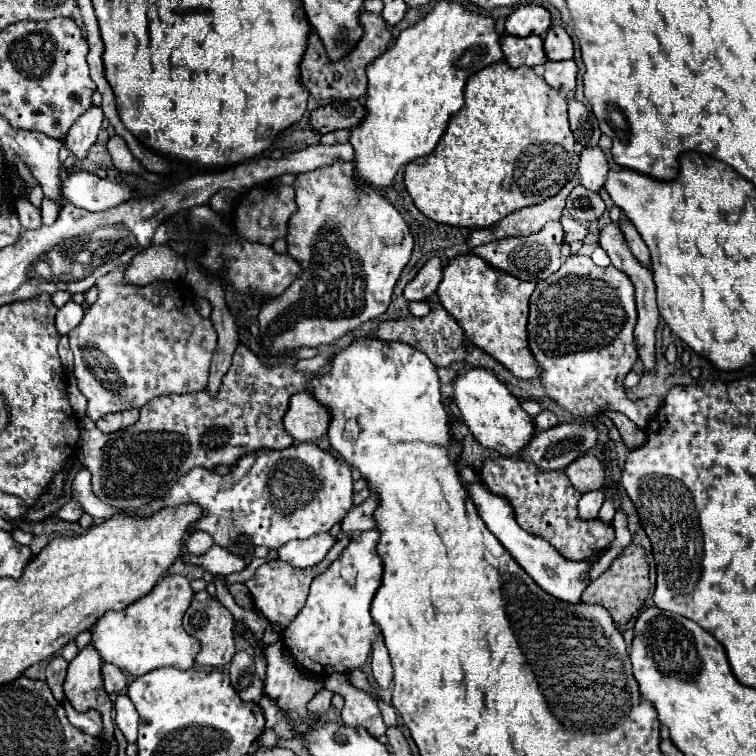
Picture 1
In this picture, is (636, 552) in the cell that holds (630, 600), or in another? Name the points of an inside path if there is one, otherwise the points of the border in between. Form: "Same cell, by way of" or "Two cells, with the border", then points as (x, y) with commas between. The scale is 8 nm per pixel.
Same cell, by way of (628, 576)

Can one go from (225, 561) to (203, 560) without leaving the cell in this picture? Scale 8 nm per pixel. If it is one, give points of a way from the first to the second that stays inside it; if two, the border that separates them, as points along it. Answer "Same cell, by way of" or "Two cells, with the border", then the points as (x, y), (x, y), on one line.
Same cell, by way of (214, 562)

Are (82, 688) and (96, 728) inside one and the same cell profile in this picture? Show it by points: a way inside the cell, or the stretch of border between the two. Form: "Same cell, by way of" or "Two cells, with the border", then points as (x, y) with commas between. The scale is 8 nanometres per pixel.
Two cells, with the border (65, 698), (74, 706), (76, 711), (86, 712), (88, 709), (96, 709), (96, 711), (101, 713), (103, 717), (103, 733), (101, 738)

